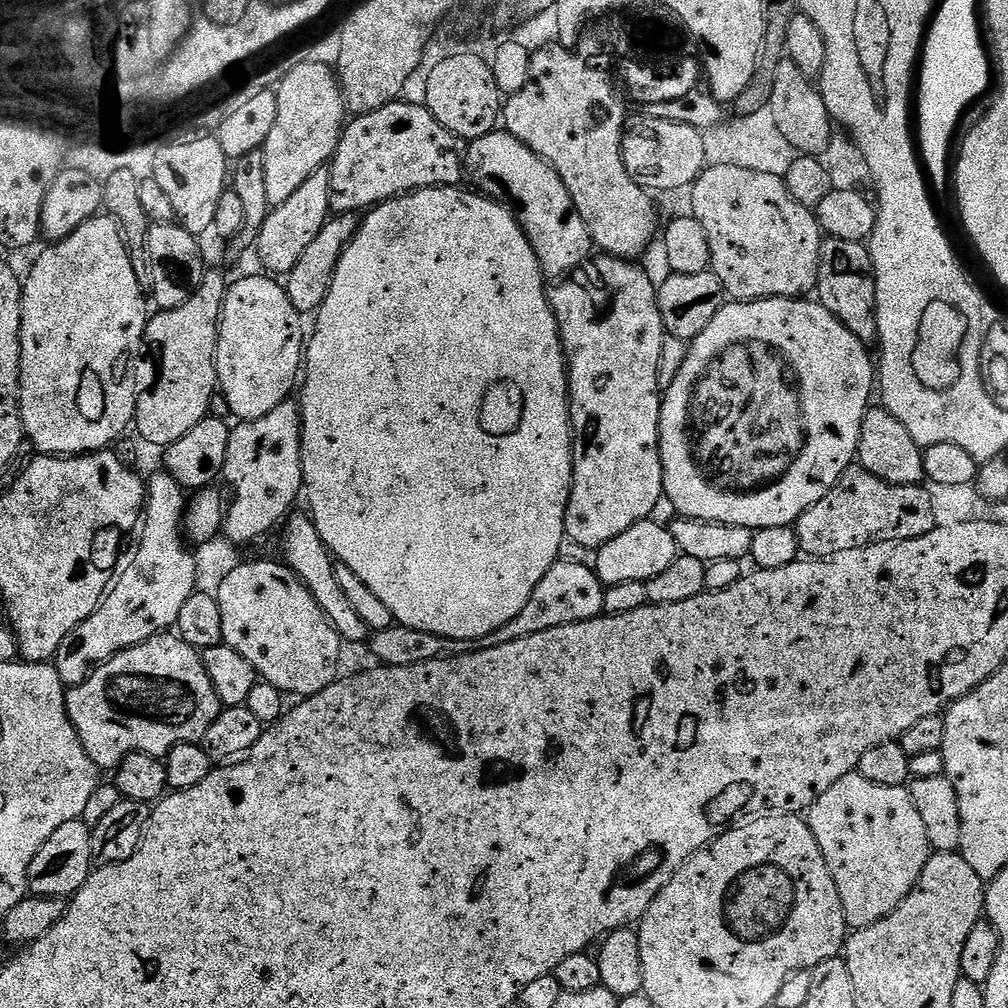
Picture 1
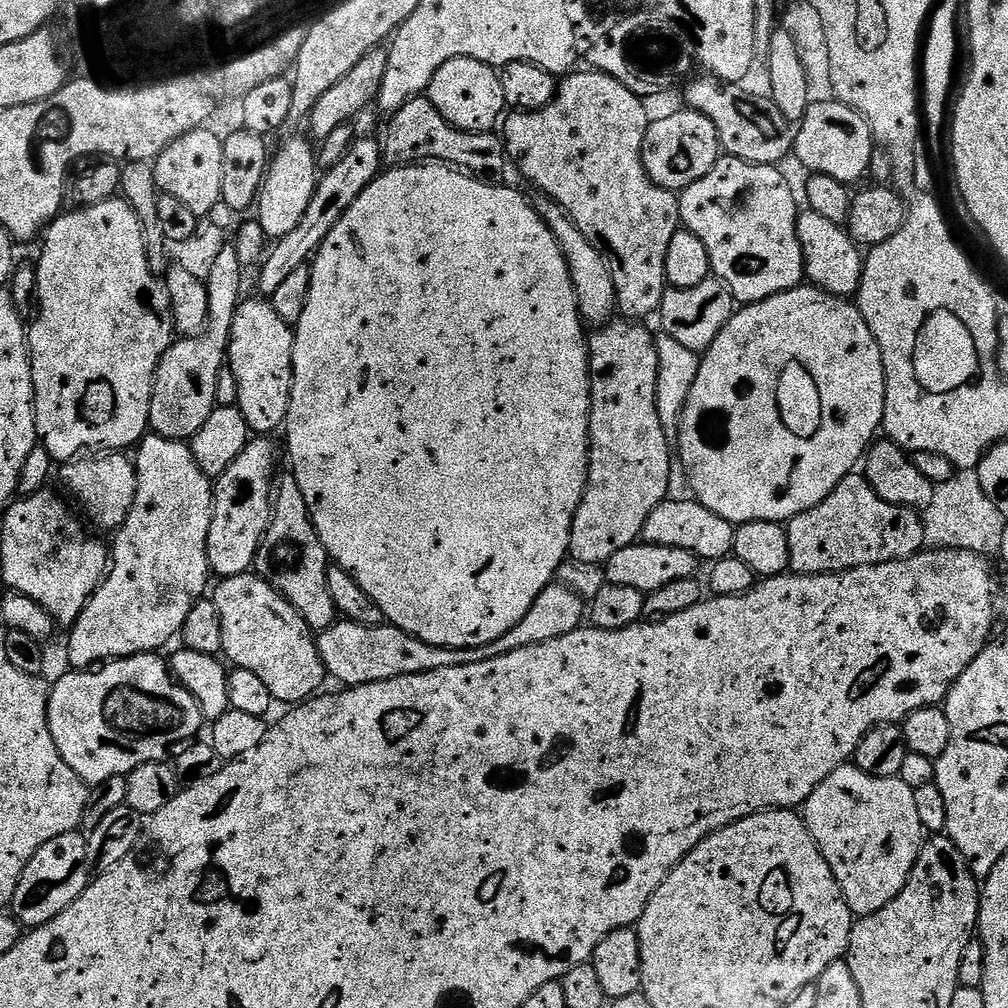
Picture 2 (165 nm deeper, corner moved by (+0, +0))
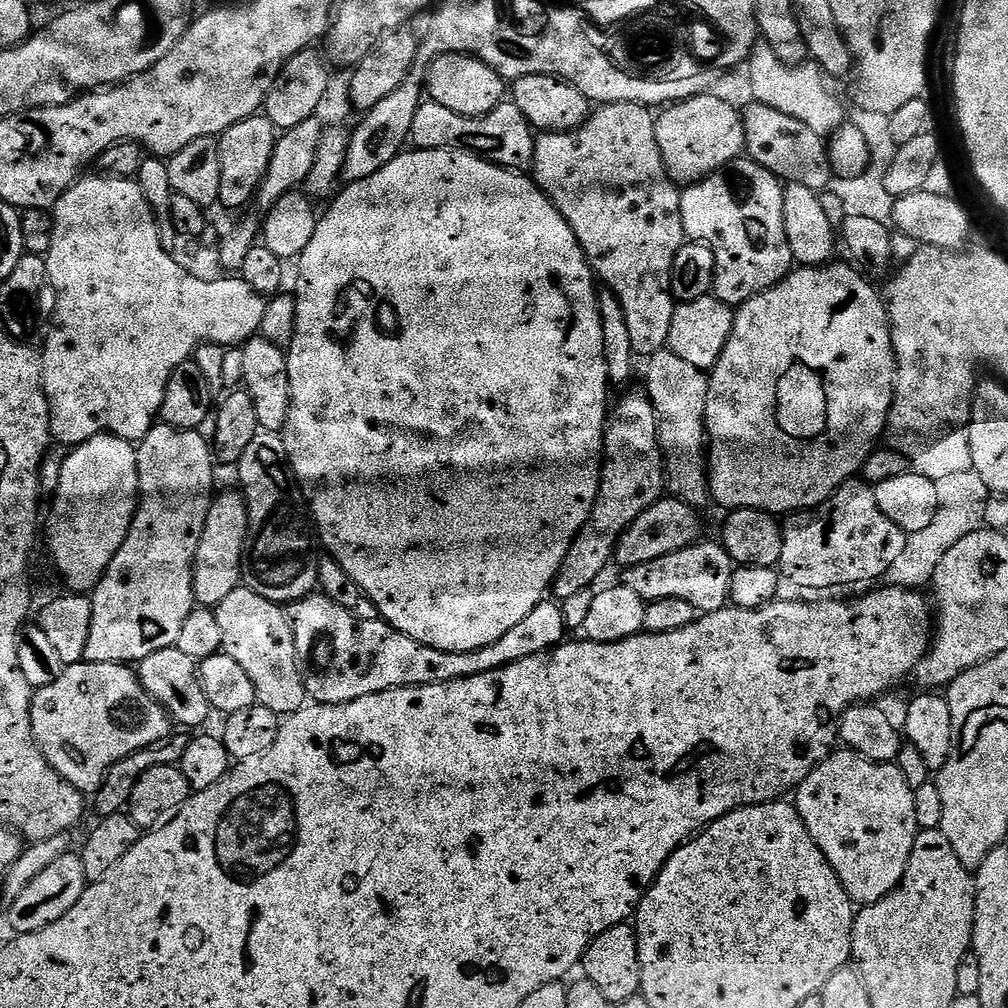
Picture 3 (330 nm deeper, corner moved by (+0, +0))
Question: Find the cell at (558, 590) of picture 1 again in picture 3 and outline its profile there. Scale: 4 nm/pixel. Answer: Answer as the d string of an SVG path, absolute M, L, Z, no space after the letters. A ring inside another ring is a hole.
M322 594L296 601L291 605L290 619L304 688L318 704L345 704L395 688L448 684L467 676L486 674L490 670L522 662L522 658L550 652L565 643L570 632L561 605L548 598L534 606L534 610L530 610L518 626L502 634L498 642L490 642L490 646L469 652L434 650L402 634L382 619L354 618L350 610L342 610L338 602L330 602L330 598Z

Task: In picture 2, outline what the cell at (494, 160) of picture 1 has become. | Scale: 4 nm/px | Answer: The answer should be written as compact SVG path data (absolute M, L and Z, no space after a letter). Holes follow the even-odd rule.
M540 198L535 201L536 213L546 222L546 226L554 234L554 238L560 244L560 249L564 251L568 265L570 266L570 276L576 287L576 297L580 307L580 315L592 326L603 326L617 315L618 305L616 303L616 287L614 286L614 274L608 265L608 259L588 241L586 234L574 226L574 222L552 200Z

